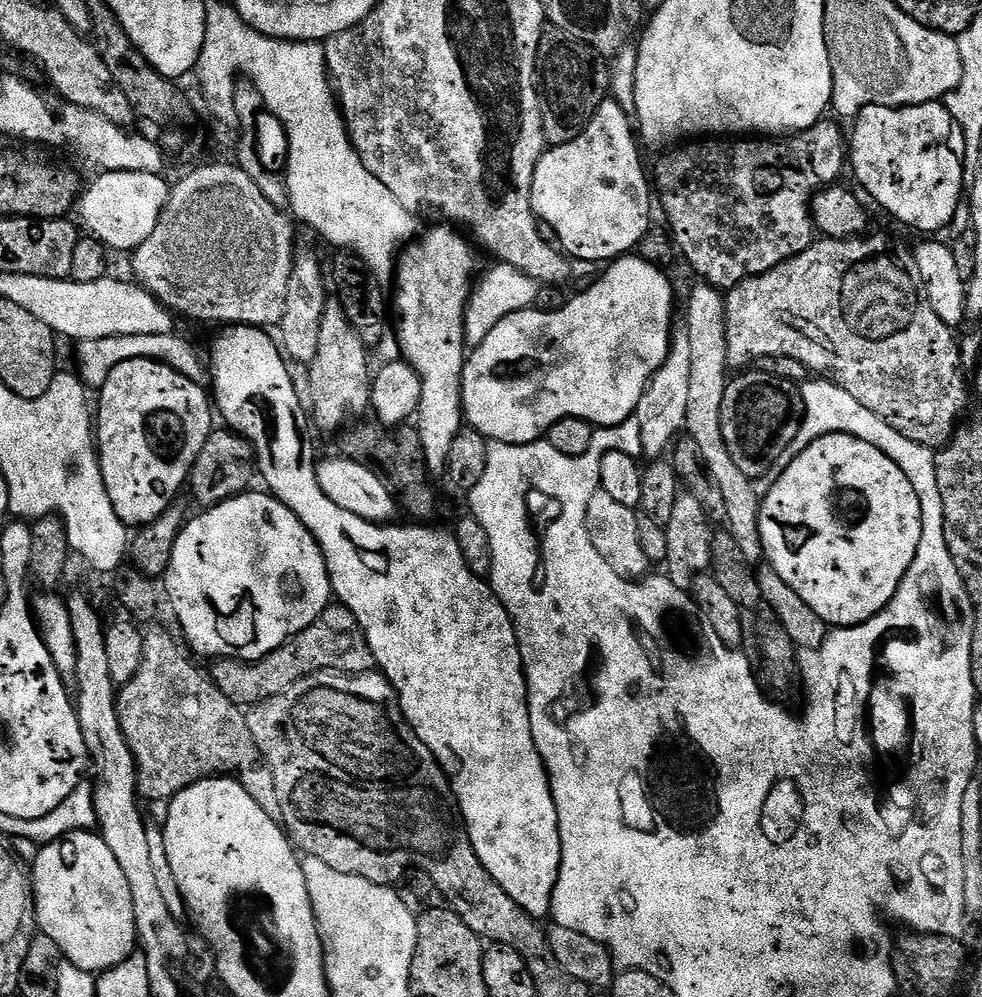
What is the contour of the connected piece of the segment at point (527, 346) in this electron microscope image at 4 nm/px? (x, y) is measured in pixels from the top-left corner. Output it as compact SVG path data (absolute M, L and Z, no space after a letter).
M639 254L619 257L611 261L605 268L608 269L600 277L597 275L591 281L593 284L585 292L580 292L577 296L573 295L567 306L562 310L554 310L553 312L525 310L510 314L506 318L502 318L502 322L498 322L498 326L494 326L494 330L490 330L490 334L486 334L486 338L482 338L482 346L473 348L467 353L464 372L460 376L460 402L462 416L467 427L472 428L478 434L482 434L484 439L489 442L497 444L535 444L541 438L547 437L550 426L554 426L554 422L562 422L562 418L582 418L593 426L613 428L616 424L621 424L635 417L636 407L649 380L662 366L662 362L666 362L668 352L672 349L672 337L674 335L672 311L676 308L676 296L672 293L672 284L668 281L666 274L668 272L663 267L644 260Z

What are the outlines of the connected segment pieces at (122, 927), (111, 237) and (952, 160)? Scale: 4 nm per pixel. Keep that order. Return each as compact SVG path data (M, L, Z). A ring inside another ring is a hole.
M77 830L61 836L52 844L39 849L36 861L31 861L32 896L36 900L36 923L43 935L58 942L58 950L67 963L78 970L93 974L108 972L114 966L126 962L137 951L136 923L134 922L134 898L130 898L130 886L122 866L114 859L110 846L95 831Z
M101 171L99 175L89 188L87 185L83 189L78 201L83 227L109 249L131 253L154 234L154 226L158 226L158 218L168 201L170 184L158 172Z
M933 102L930 104L905 104L902 108L887 108L886 106L866 106L855 117L856 129L850 132L850 172L856 175L856 180L893 216L896 220L901 220L908 228L917 228L924 234L936 234L939 228L944 228L956 216L956 211L961 211L962 197L966 192L966 173L964 170L964 135L956 124L956 120L948 112L943 103Z

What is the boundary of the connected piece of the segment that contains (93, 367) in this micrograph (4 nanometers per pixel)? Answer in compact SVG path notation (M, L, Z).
M138 334L82 340L79 341L78 348L80 348L80 376L92 390L99 390L104 385L106 378L110 378L110 370L114 370L114 366L122 366L122 362L130 362L134 358L162 362L201 386L207 385L210 380L210 368L205 357L203 360L199 350L190 341L183 340L179 334Z

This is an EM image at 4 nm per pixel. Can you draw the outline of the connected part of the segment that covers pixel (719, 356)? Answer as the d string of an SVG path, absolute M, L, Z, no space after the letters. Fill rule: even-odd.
M696 282L688 296L686 331L690 338L690 387L686 401L686 422L684 432L687 439L698 442L706 466L722 490L722 502L726 502L726 531L738 542L742 554L749 564L761 563L764 555L760 537L761 493L756 493L753 477L742 474L726 450L726 438L722 438L722 398L726 398L730 365L726 350L726 296L721 289L711 284ZM729 372L729 373L728 373Z

